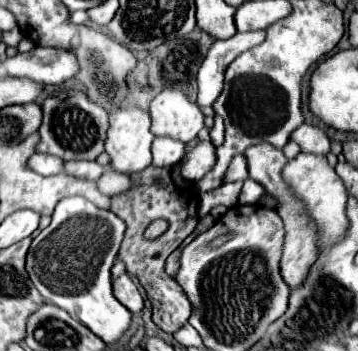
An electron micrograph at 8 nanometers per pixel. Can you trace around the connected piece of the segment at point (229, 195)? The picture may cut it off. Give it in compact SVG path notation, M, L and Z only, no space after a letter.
M239 180L239 182L225 183L215 190L202 193L200 195L199 216L201 218L207 216L207 214L210 214L211 208L217 206L217 204L223 204L227 208L237 204L242 186L243 180Z

